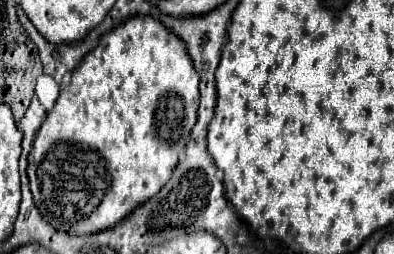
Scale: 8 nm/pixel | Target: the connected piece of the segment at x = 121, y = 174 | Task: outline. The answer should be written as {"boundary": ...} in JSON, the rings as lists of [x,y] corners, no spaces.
{"boundary":[[[132,16],[108,34],[100,38],[98,50],[90,52],[82,64],[74,70],[72,74],[72,84],[60,92],[56,106],[46,114],[46,120],[42,122],[34,146],[28,156],[28,178],[30,178],[30,190],[34,196],[34,204],[40,210],[42,218],[56,230],[70,232],[70,234],[92,234],[92,232],[102,232],[106,228],[114,228],[122,218],[126,218],[138,204],[146,202],[154,194],[160,192],[166,180],[170,180],[176,164],[178,164],[178,154],[184,150],[192,126],[196,122],[198,114],[198,102],[200,102],[200,90],[198,90],[200,74],[194,70],[194,64],[190,62],[190,56],[186,52],[184,42],[172,34],[168,28],[164,28],[158,20],[152,16]]]}

